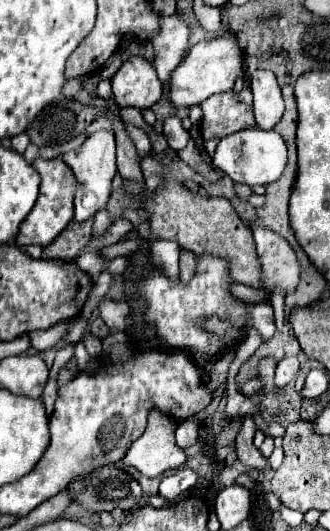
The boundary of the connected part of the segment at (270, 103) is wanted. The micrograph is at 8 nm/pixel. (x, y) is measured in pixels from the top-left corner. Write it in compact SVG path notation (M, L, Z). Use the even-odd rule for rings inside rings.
M260 68L254 70L250 74L250 88L254 94L256 126L262 130L274 128L274 124L278 124L284 112L284 100L274 72Z

